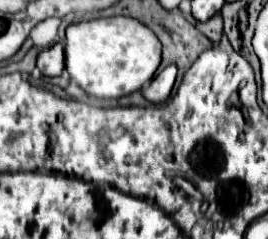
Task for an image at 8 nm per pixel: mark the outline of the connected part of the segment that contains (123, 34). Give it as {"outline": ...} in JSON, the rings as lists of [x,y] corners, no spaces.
{"outline":[[[111,16],[71,24],[67,28],[65,58],[71,80],[89,96],[121,98],[141,90],[153,78],[161,62],[161,42],[139,20]]]}

